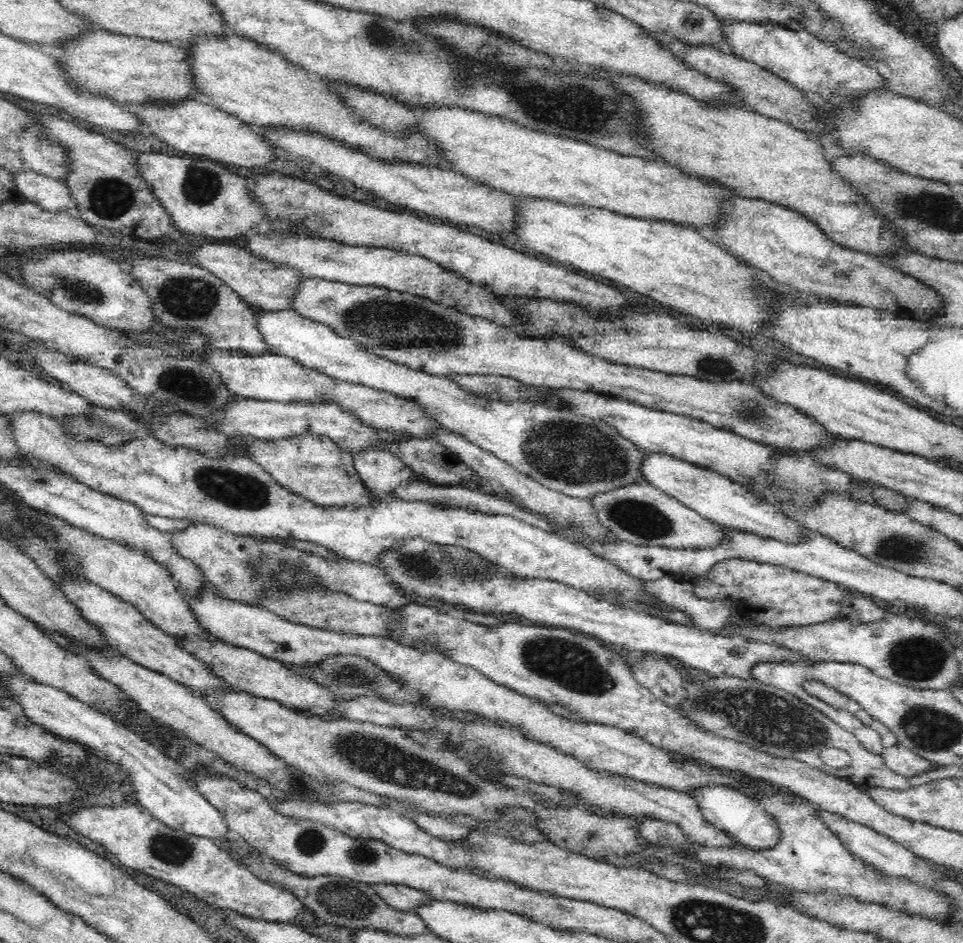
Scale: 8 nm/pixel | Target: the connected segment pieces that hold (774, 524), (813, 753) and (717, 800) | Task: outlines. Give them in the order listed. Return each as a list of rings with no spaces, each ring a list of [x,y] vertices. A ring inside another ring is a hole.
[[[652,452],[646,453],[642,473],[646,475],[646,482],[666,491],[666,494],[676,497],[687,507],[698,511],[704,518],[717,522],[729,530],[755,534],[783,544],[800,544],[804,540],[804,532],[807,530],[804,523],[782,513],[776,505],[762,501],[744,486],[728,480],[713,470]]]
[[[684,673],[683,682],[685,695],[682,697],[682,702],[680,702],[681,716],[689,720],[691,724],[695,724],[703,732],[711,732],[714,737],[742,743],[742,745],[760,751],[760,753],[766,753],[770,757],[790,758],[803,762],[810,768],[850,780],[854,784],[862,784],[866,787],[873,785],[890,790],[910,790],[912,787],[908,778],[894,772],[886,765],[884,757],[866,750],[852,732],[838,725],[838,723],[834,722],[834,719],[826,716],[824,712],[816,709],[816,707],[810,706],[810,703],[802,701],[798,695],[790,694],[790,691],[759,682],[753,678],[744,679],[734,676],[708,676],[708,678],[686,679]],[[828,748],[846,751],[851,758],[850,765],[845,768],[833,768],[825,764],[820,758],[820,753]]]
[[[714,783],[691,790],[690,793],[692,797],[696,798],[702,815],[714,827],[718,827],[718,829],[730,833],[732,837],[736,837],[740,844],[753,850],[772,850],[772,848],[778,846],[778,842],[782,838],[781,827],[776,824],[776,821],[768,812],[764,812],[756,799],[746,795],[744,791],[740,791],[732,785],[726,785],[726,783]]]

